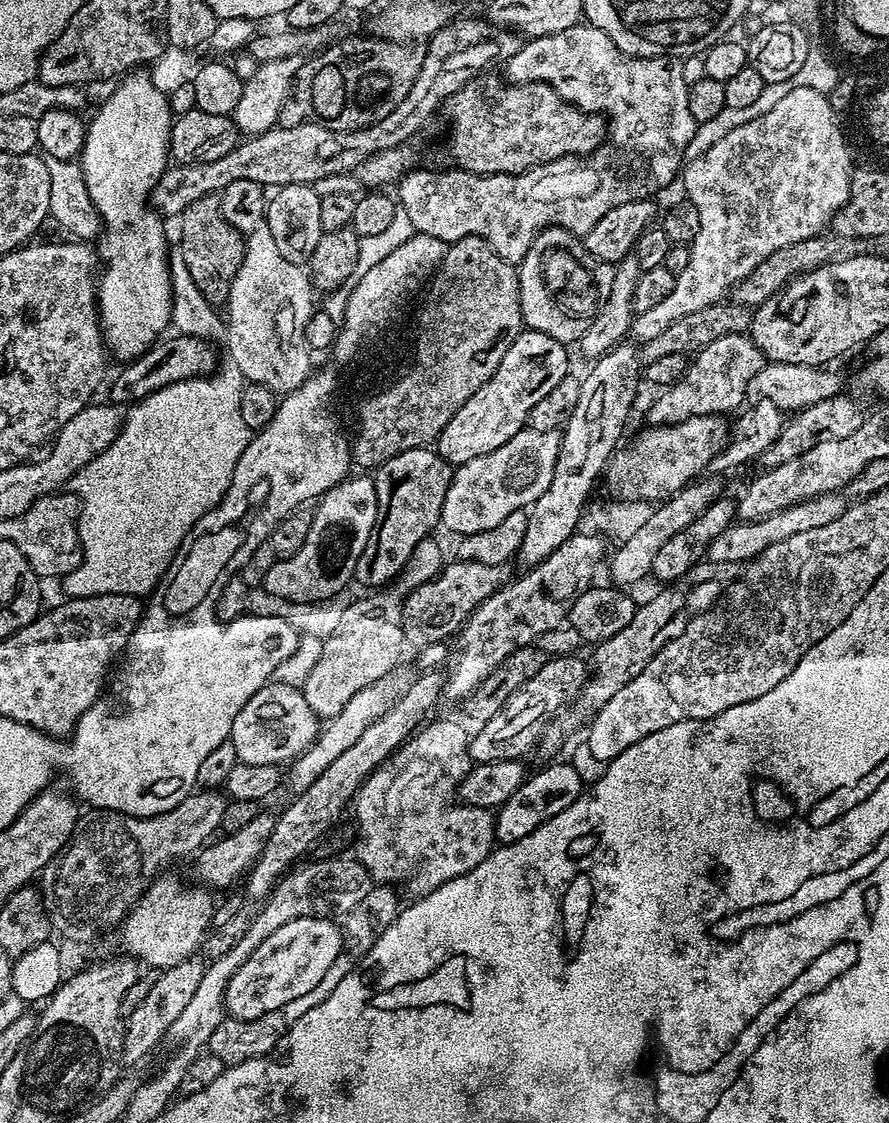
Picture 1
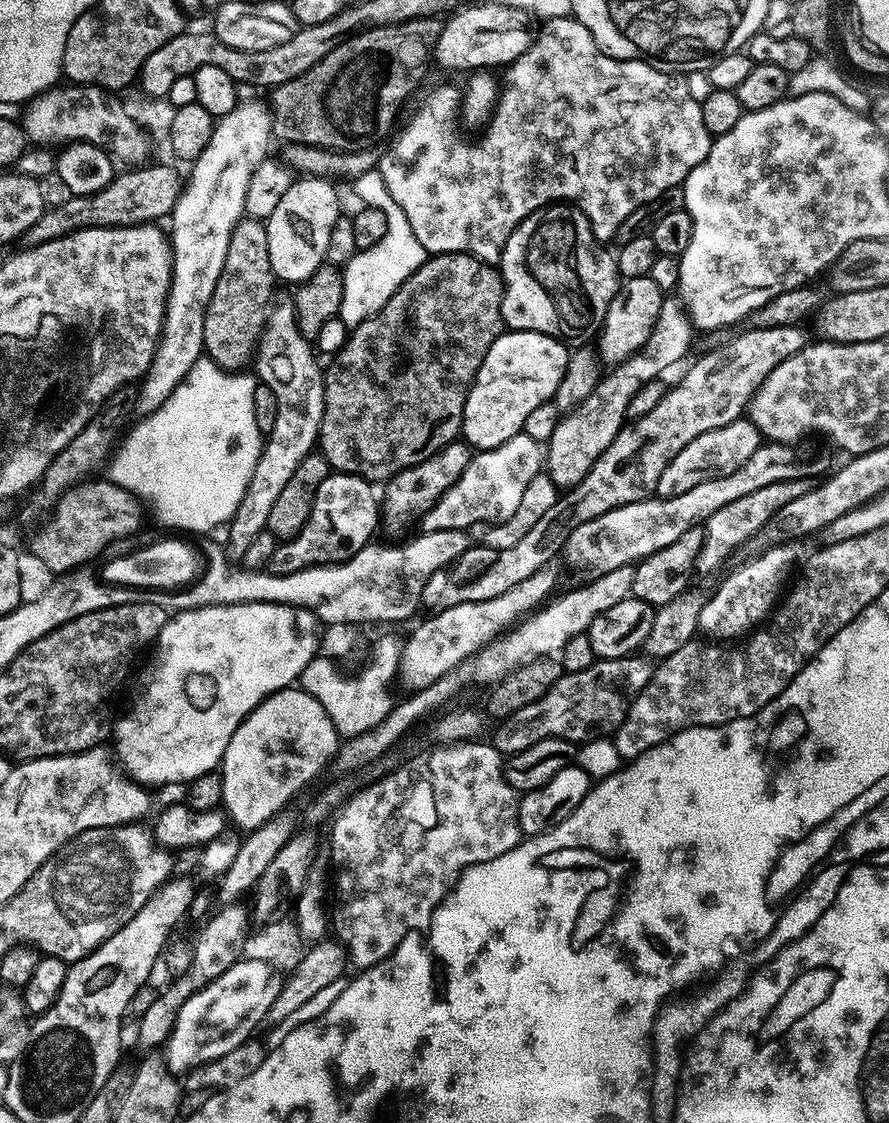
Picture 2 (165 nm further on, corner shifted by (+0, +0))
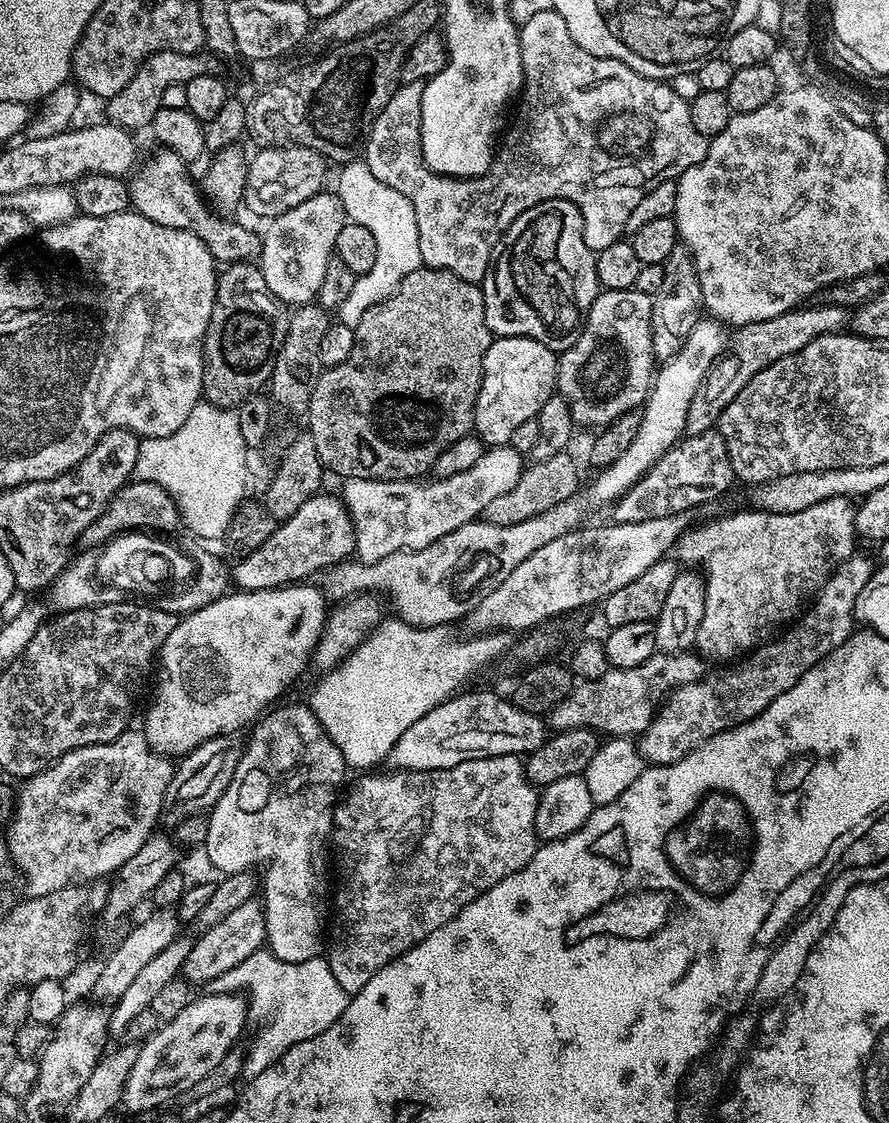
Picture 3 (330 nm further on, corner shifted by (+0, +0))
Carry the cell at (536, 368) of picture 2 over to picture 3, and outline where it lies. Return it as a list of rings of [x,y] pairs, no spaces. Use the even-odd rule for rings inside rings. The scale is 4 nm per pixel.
[[[500,336],[493,339],[490,350],[486,350],[486,358],[482,366],[482,382],[478,390],[478,402],[474,406],[475,435],[488,446],[504,446],[509,443],[514,430],[522,422],[535,420],[542,406],[556,392],[557,353],[551,352],[549,345],[542,341],[531,340],[526,336]]]

